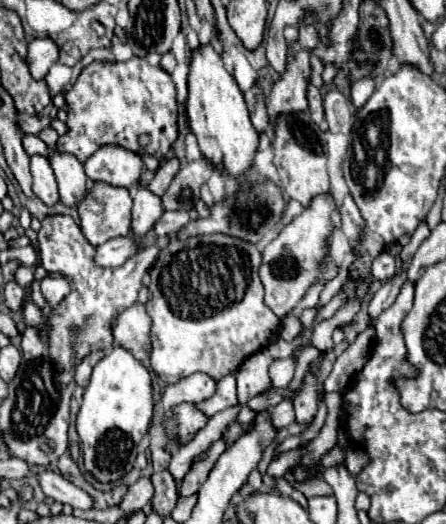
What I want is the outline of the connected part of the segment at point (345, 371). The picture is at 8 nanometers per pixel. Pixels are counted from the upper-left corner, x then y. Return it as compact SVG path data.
M368 325L362 333L358 333L356 341L348 345L348 349L336 359L330 377L324 381L324 391L342 391L350 377L354 377L370 357L370 349L376 341L376 331Z

